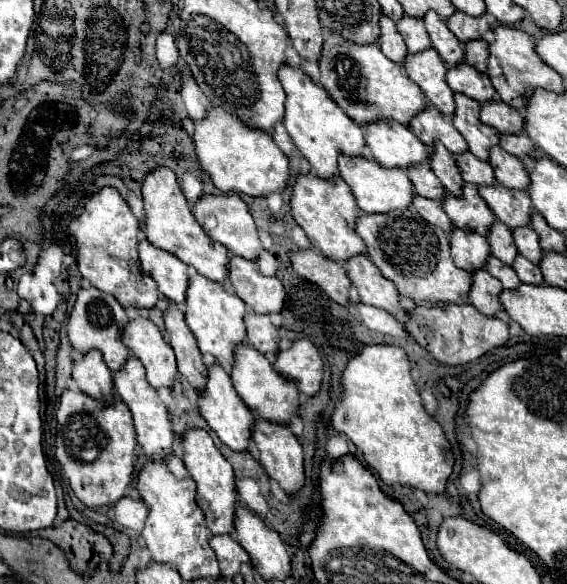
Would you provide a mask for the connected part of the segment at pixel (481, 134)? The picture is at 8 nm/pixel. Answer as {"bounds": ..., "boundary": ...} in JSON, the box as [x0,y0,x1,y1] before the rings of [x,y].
{"bounds":[453,93,499,161],"boundary":[[[455,93],[455,113],[453,113],[453,125],[457,131],[465,137],[469,151],[487,161],[489,147],[499,143],[499,131],[495,127],[489,127],[481,123],[479,119],[479,103],[467,95]]]}

